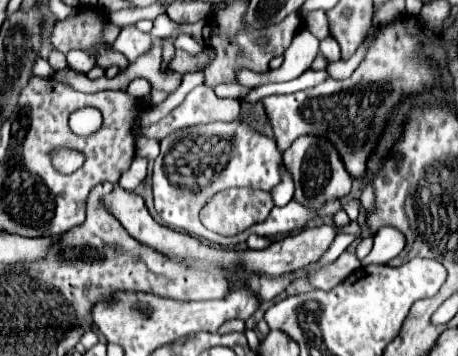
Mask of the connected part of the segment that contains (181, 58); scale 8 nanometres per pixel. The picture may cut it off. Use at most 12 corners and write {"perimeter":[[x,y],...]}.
{"perimeter":[[177,50],[169,66],[181,74],[197,72],[209,64],[209,52]]}

